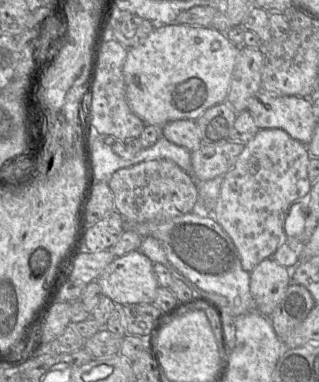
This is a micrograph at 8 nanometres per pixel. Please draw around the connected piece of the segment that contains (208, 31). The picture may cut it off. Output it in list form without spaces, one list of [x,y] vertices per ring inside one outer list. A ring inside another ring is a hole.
[[[186,24],[156,25],[140,45],[128,49],[123,65],[127,103],[131,111],[146,125],[161,128],[174,120],[196,120],[207,109],[226,102],[239,48],[211,27]]]

